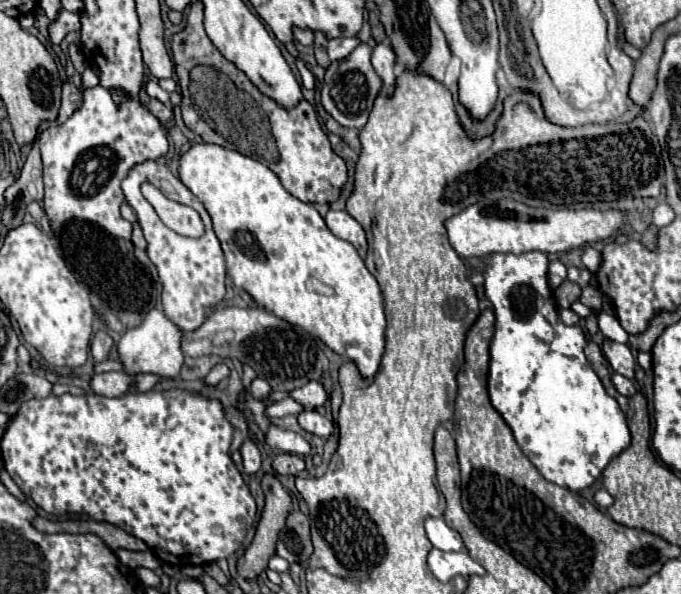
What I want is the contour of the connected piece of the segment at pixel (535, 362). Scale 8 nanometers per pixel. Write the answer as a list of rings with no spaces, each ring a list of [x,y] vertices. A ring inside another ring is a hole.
[[[544,252],[484,256],[484,294],[492,302],[496,316],[496,330],[490,342],[488,394],[490,404],[510,426],[516,444],[540,474],[558,486],[578,492],[588,488],[606,464],[630,446],[630,432],[618,402],[606,394],[584,356],[584,330],[580,326],[566,326],[558,316],[554,290],[548,284],[548,264]]]

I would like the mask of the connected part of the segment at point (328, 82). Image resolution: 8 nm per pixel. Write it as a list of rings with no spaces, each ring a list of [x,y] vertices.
[[[360,44],[360,46],[356,46],[352,50],[350,56],[346,56],[346,58],[342,58],[338,62],[332,62],[332,66],[326,70],[320,98],[322,98],[324,108],[342,126],[362,128],[366,124],[368,114],[372,110],[372,104],[374,104],[374,100],[376,100],[376,96],[378,96],[378,92],[382,88],[380,78],[372,70],[370,54],[372,54],[372,48],[368,44]]]

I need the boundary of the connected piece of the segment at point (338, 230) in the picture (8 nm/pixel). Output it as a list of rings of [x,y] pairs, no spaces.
[[[328,210],[328,214],[324,216],[326,226],[330,228],[330,232],[342,240],[348,240],[358,254],[364,258],[366,256],[366,236],[362,226],[344,210]]]

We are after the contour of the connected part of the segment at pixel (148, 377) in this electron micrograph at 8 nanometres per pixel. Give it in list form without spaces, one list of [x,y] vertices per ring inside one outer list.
[[[140,374],[140,376],[136,376],[136,390],[138,390],[138,392],[146,392],[146,390],[154,388],[154,384],[156,384],[158,380],[160,380],[160,378],[154,376],[154,374]]]

